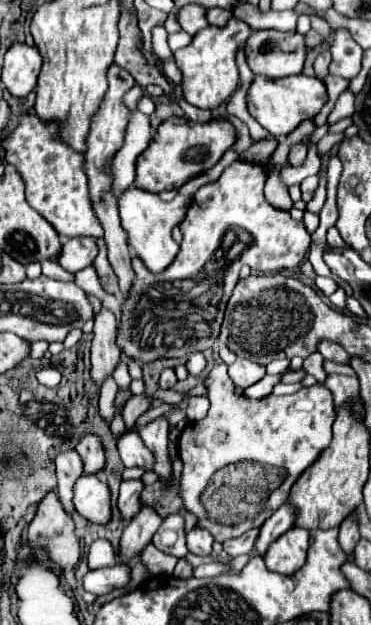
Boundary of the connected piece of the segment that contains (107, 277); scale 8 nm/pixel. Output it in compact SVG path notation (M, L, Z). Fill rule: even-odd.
M98 239L98 247L100 247L100 253L98 253L98 259L94 261L96 275L98 275L98 279L100 279L102 289L104 289L106 293L110 293L110 295L116 295L116 293L118 293L118 279L116 279L110 263L108 263L108 259L106 259L106 247L104 247L104 243L102 243L100 239Z

